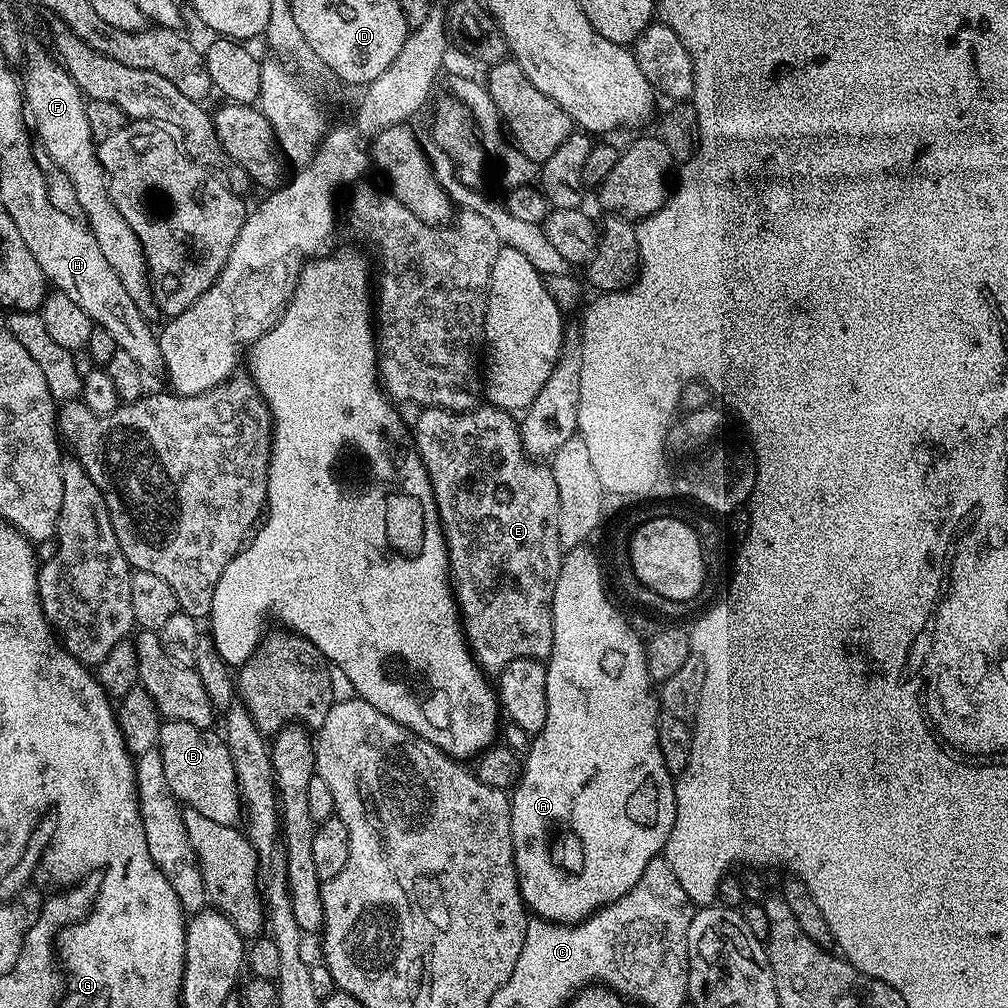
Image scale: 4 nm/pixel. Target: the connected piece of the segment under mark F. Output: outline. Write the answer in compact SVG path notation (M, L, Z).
M31 52L26 56L28 73L22 76L22 91L39 147L41 144L48 155L47 159L69 176L78 203L84 211L86 226L94 234L106 262L110 262L114 274L118 274L118 282L122 282L134 306L138 306L145 318L152 318L152 315L157 315L158 309L152 297L152 280L148 277L146 254L142 250L142 242L138 242L138 234L130 230L126 218L122 218L118 206L114 206L112 201L108 175L100 164L98 144L92 137L87 121L86 97L55 55Z

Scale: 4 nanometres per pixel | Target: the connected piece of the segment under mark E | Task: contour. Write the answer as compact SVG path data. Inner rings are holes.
M428 406L414 424L414 443L416 452L424 460L424 465L430 478L430 486L434 494L436 509L440 515L440 525L444 531L444 545L448 548L448 571L450 583L454 589L456 606L460 609L460 619L464 626L464 634L468 638L468 646L481 669L488 674L498 674L510 662L518 658L547 661L552 653L554 630L552 629L552 599L554 586L558 582L562 547L558 536L558 487L554 474L547 463L537 462L525 452L520 441L518 420L513 413L505 412L503 408L477 406L466 412L451 412L445 408Z

